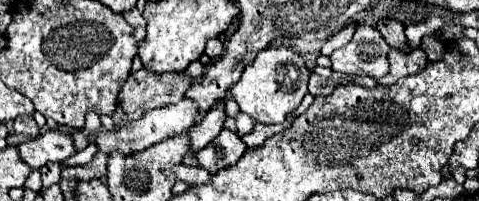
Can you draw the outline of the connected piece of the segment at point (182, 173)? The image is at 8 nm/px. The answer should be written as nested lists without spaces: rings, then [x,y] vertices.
[[[178,165],[178,167],[176,167],[176,179],[186,181],[188,185],[202,185],[202,183],[208,183],[210,173],[208,173],[208,171],[204,171],[202,167]]]

